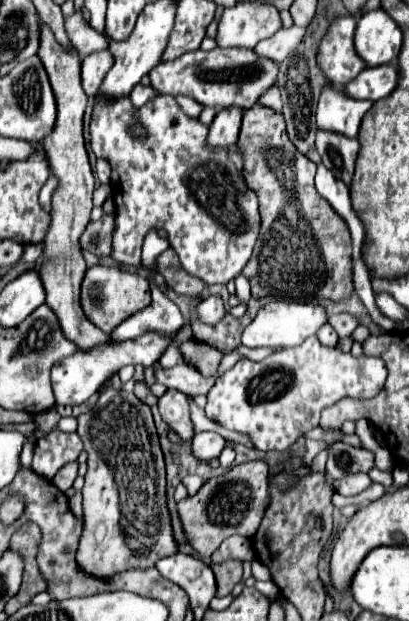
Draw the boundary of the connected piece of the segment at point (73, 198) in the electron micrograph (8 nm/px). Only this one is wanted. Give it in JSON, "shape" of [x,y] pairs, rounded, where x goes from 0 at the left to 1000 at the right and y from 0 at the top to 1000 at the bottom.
{"shape":[[[98,35],[98,77],[93,93],[103,97],[132,155],[142,167],[142,190],[137,206],[103,225],[103,238],[112,248],[112,258],[122,264],[122,280],[142,290],[142,303],[127,312],[127,338],[122,338],[122,367],[108,380],[108,419],[98,432],[103,457],[112,467],[112,490],[142,506],[142,515],[152,522],[152,531],[161,535],[161,544],[186,551],[191,560],[220,560],[230,554],[249,554],[264,548],[249,531],[240,531],[200,502],[196,496],[196,454],[210,438],[210,419],[196,403],[196,380],[210,370],[210,361],[220,357],[220,338],[225,338],[225,309],[230,309],[230,283],[205,232],[200,216],[200,187],[215,167],[215,155],[200,145],[196,135],[196,90],[186,77],[152,74],[122,45]]]}

